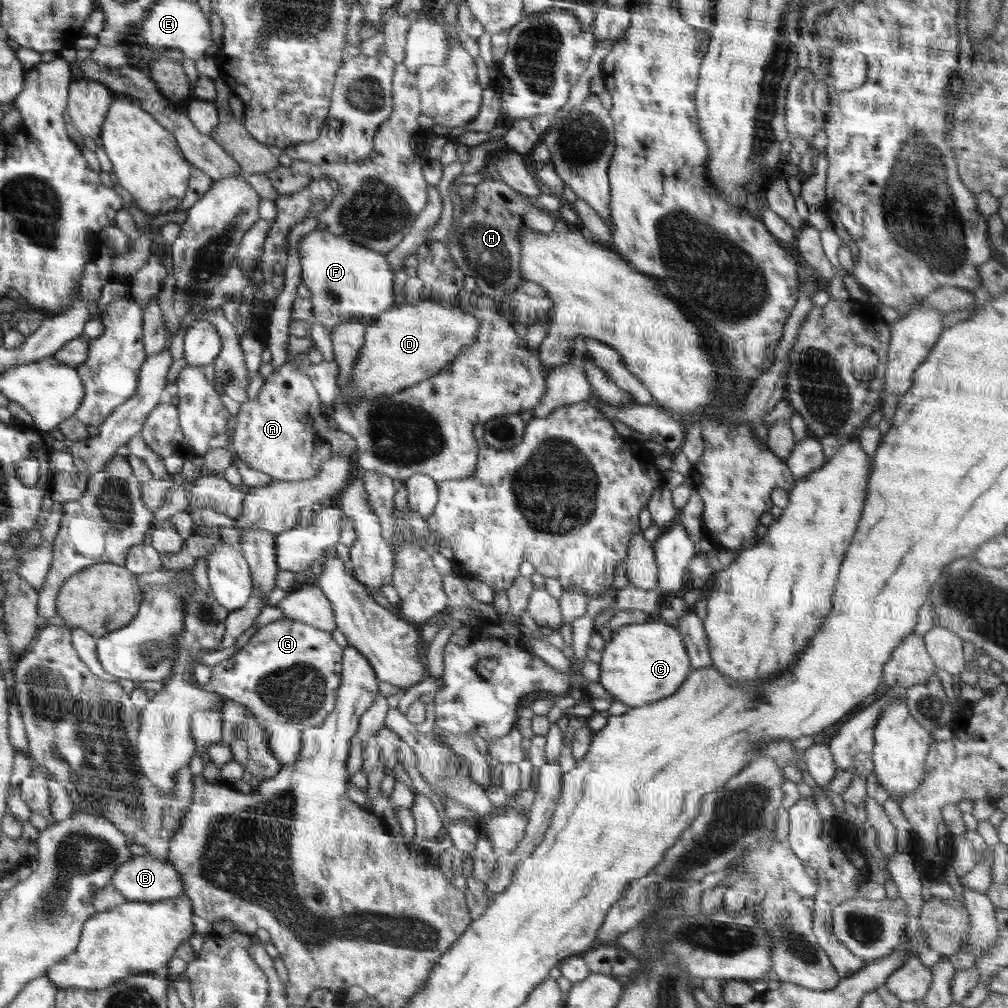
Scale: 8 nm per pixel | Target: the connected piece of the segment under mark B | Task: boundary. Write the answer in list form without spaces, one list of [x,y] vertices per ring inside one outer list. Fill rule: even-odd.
[[[134,855],[113,874],[110,885],[127,901],[148,901],[185,896],[182,879],[166,860]]]

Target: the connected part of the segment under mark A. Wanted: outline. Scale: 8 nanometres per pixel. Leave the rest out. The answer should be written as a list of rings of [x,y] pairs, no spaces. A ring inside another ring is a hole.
[[[295,362],[279,366],[265,378],[254,400],[241,403],[230,445],[249,467],[269,474],[274,481],[288,482],[314,478],[322,463],[333,458],[333,454],[351,456],[357,447],[347,432],[330,428],[305,367]]]

